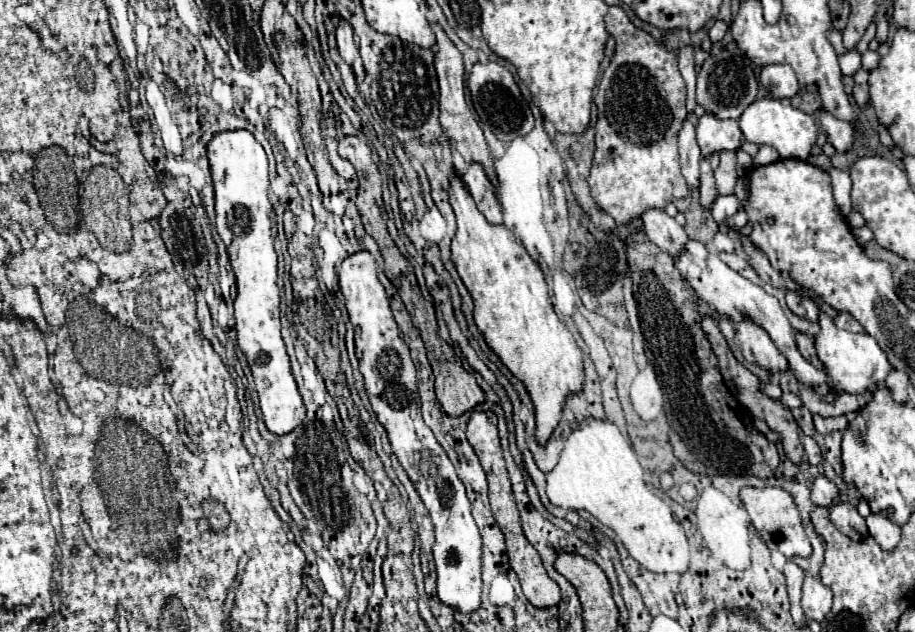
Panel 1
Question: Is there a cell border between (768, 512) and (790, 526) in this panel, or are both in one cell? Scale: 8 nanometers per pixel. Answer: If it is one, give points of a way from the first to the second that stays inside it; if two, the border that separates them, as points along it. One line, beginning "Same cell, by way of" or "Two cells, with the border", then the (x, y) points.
Same cell, by way of (779, 516)

